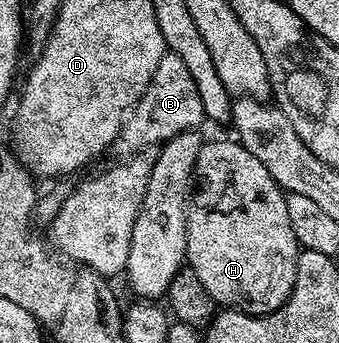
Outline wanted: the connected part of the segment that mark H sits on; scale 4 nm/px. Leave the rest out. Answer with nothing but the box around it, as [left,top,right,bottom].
[186,138,298,315]

